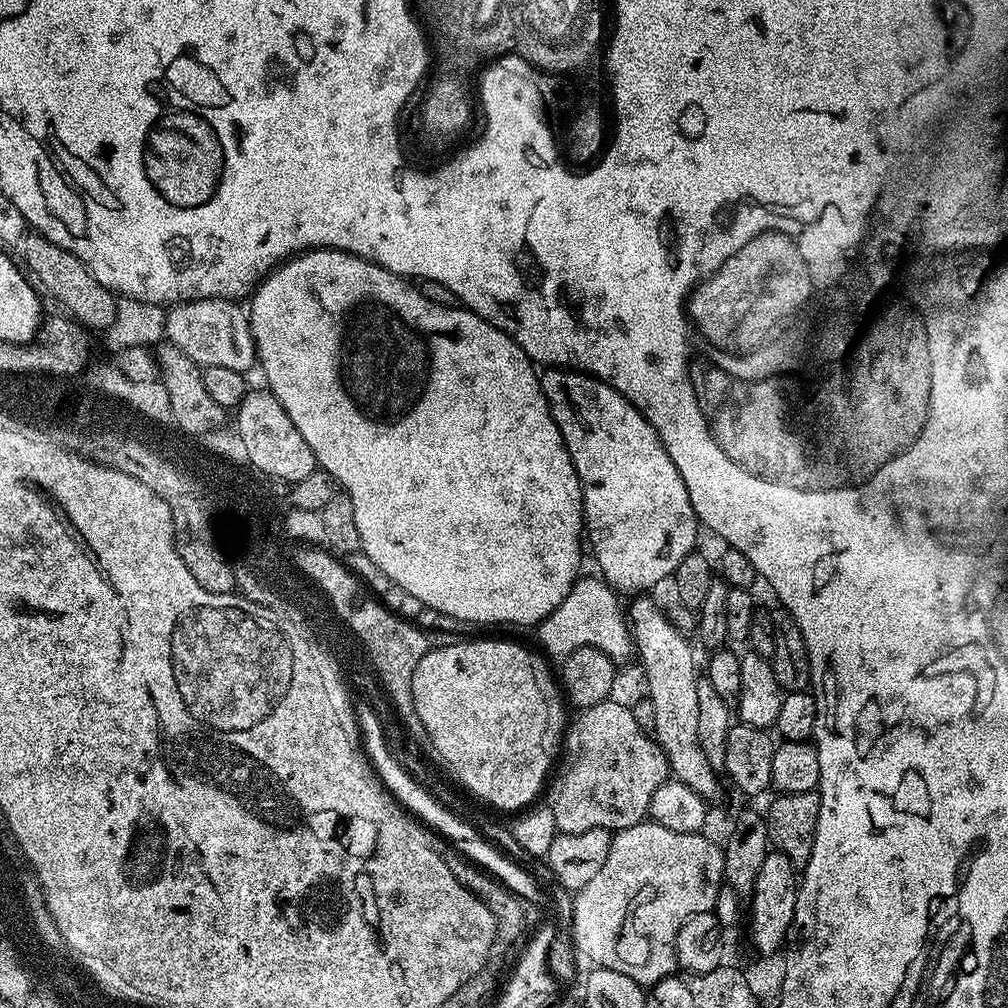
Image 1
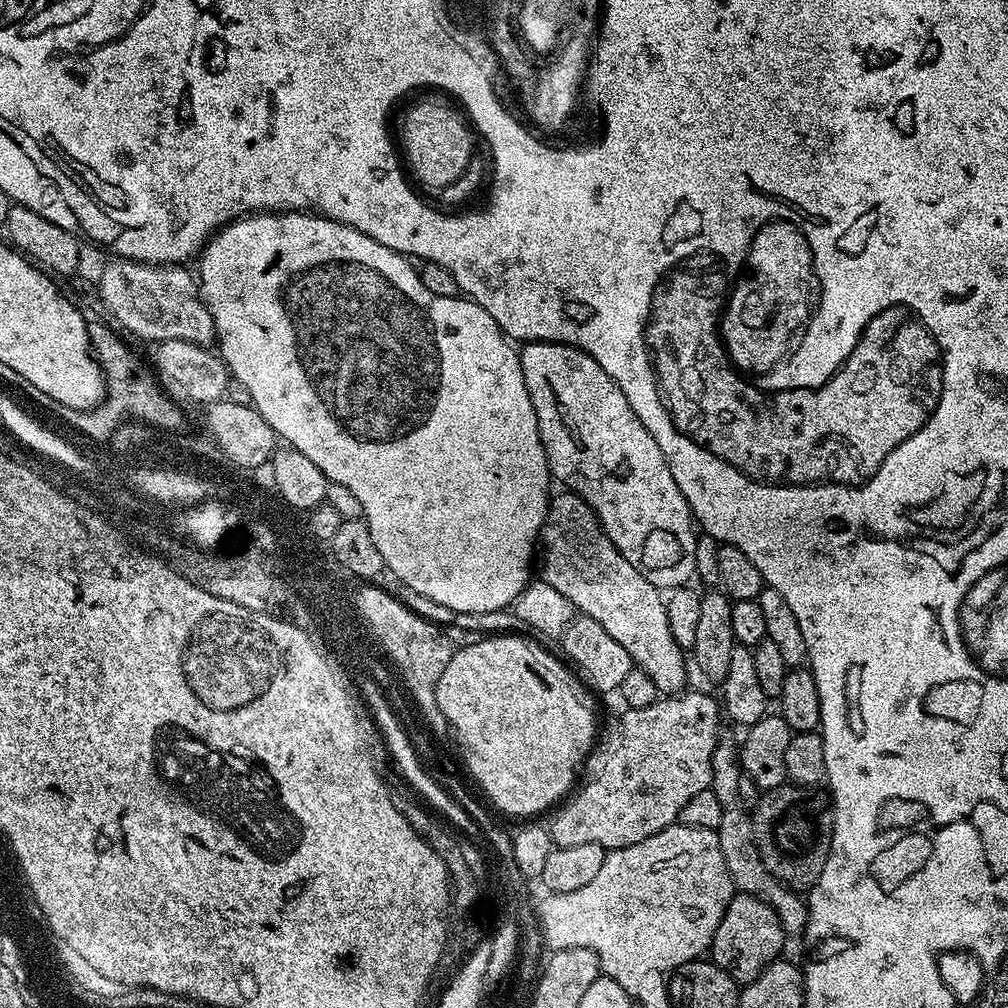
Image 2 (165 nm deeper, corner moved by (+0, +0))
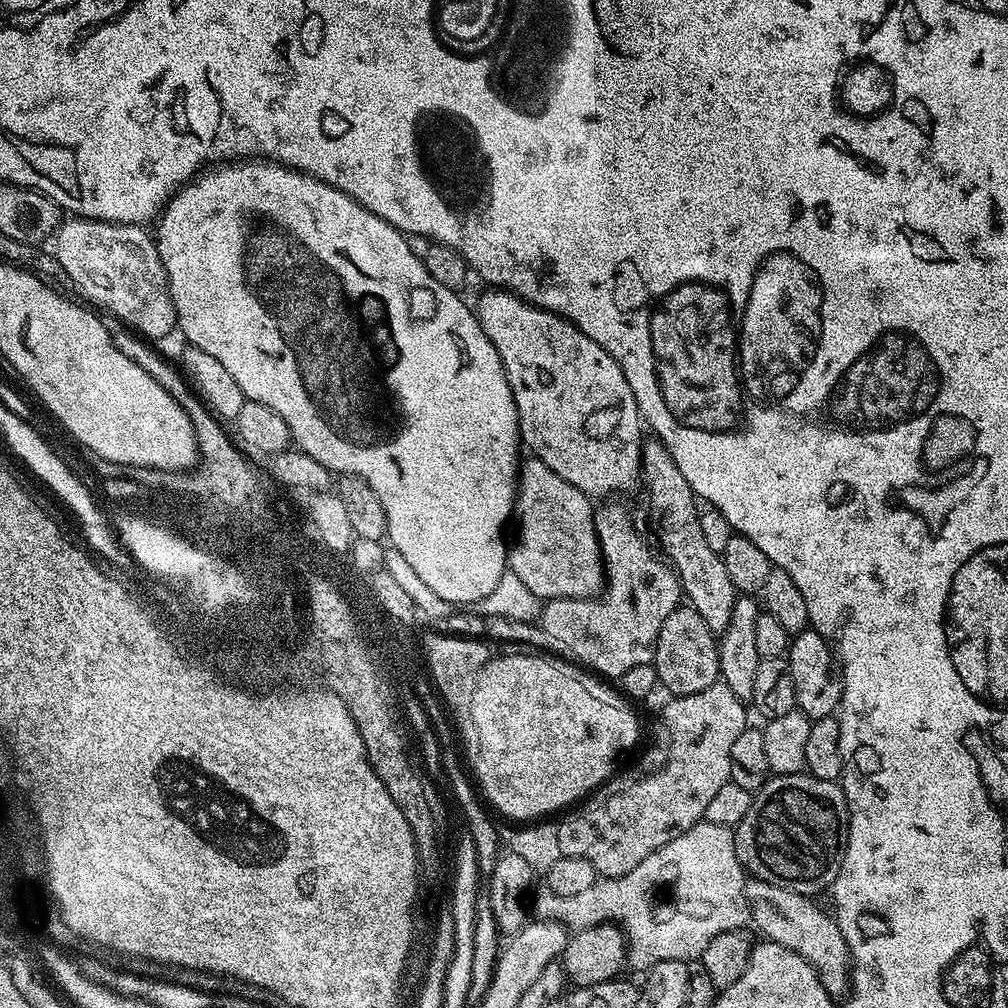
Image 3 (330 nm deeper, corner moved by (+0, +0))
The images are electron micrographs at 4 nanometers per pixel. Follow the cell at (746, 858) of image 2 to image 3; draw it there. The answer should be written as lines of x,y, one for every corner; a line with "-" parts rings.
756,877
747,879
744,889
753,927
755,924
765,939
806,958
819,974
823,989
833,998
845,997
851,985
851,956
835,917
827,915
815,899
784,887
772,887

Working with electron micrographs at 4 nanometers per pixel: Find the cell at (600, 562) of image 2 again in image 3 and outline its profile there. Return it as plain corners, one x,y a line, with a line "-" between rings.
528,458
521,463
520,475
516,485
516,502
514,520
520,523
516,532
516,541
511,541
506,552
506,564
511,572
518,574
530,594
547,602
558,598
589,599
600,595
606,584
604,555
600,552
600,540
596,536
596,518
594,504
589,496
578,486
570,486
566,478
558,478
554,470
547,468
543,462

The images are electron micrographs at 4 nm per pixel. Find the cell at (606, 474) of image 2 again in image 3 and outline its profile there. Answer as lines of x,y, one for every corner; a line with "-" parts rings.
503,290
484,291
488,292
481,294
480,301
474,304
474,311
486,338
490,338
490,342
494,342
494,346
498,350
498,358
502,358
502,366
506,370
506,382
510,386
510,394
517,410
520,439
523,447
527,451
529,448
532,451
529,453
535,459
543,462
550,470
554,470
554,474
558,474
558,478
566,478
566,482
570,482
570,486
578,486
578,490
582,490
589,498
597,498
596,496
608,498
611,497
608,496
611,492
624,492
632,483
637,483
640,480
640,445
642,443
640,428
642,429
642,417
638,406
634,402
630,382
626,382
626,374
622,374
618,362
614,362
614,358
610,358
610,354
606,354
606,350
602,350
602,346
598,346
598,342
594,342
594,338
586,338
586,334
582,334
582,330
578,330
578,326
574,326
564,317
555,316
554,313
546,311
545,308
538,308
535,304
527,303
512,292

